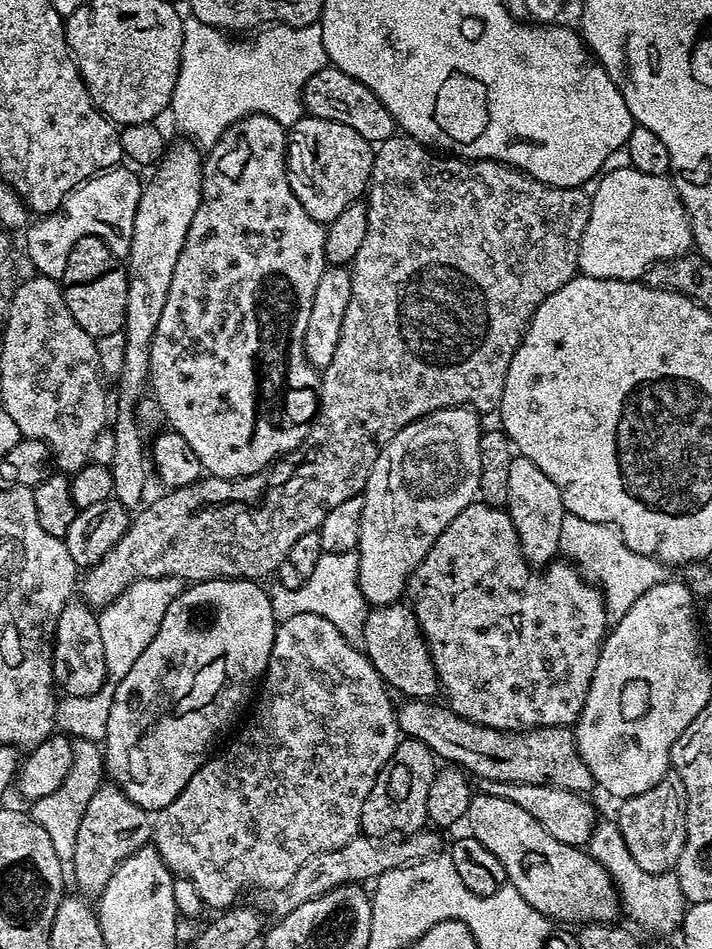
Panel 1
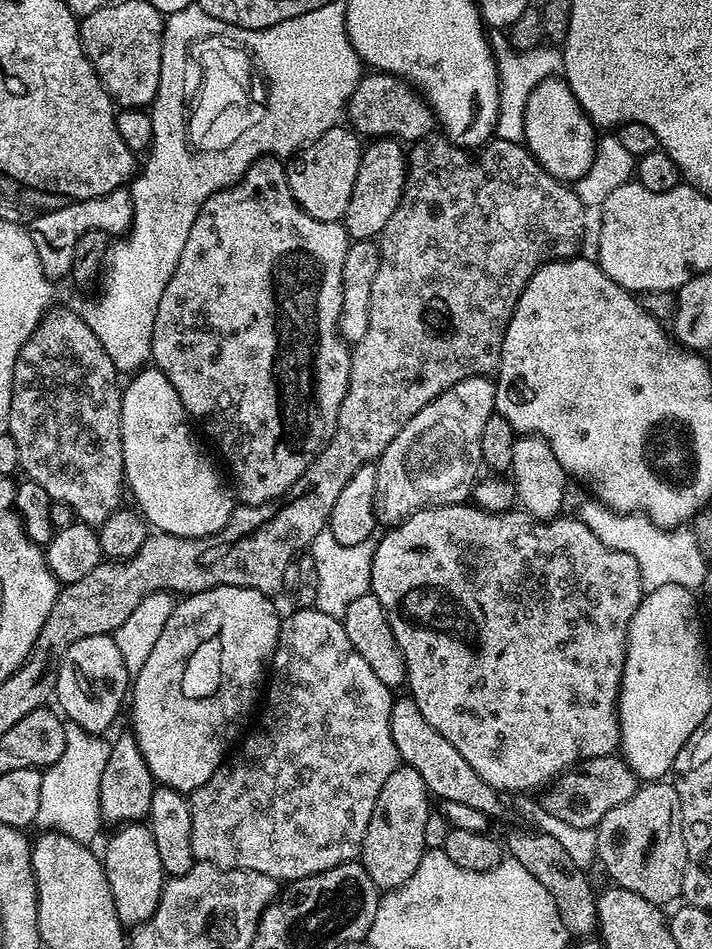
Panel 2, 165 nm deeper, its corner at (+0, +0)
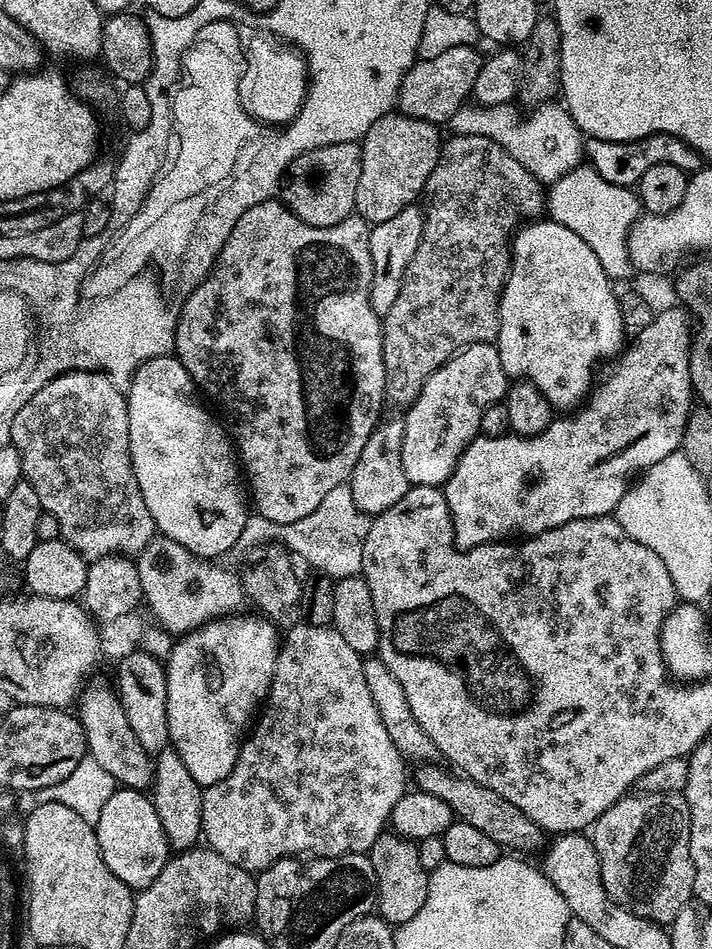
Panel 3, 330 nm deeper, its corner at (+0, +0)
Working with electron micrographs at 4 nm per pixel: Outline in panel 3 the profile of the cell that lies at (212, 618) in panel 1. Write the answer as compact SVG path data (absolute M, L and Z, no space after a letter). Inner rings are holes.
M244 615L221 616L219 620L212 620L209 624L203 624L201 628L196 628L193 632L184 633L173 643L172 652L166 657L166 718L170 726L170 744L171 747L175 748L178 758L182 758L182 762L186 762L186 770L190 770L194 782L198 782L202 786L222 782L222 778L226 778L226 774L230 774L230 770L234 770L234 762L240 757L240 745L250 728L248 716L253 715L252 717L255 717L258 709L267 701L268 691L274 678L276 659L280 653L282 643L281 637L278 635L278 629L275 624L270 623L263 615Z

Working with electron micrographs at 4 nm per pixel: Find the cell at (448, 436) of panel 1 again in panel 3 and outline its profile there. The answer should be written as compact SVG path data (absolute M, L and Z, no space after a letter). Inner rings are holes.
M495 343L469 344L461 352L451 356L444 365L422 386L420 397L407 405L408 416L403 417L404 437L402 438L402 466L406 470L409 485L425 484L431 488L443 486L456 469L458 458L470 441L481 435L482 414L492 404L499 404L508 395L510 377L502 370L502 358L498 358Z

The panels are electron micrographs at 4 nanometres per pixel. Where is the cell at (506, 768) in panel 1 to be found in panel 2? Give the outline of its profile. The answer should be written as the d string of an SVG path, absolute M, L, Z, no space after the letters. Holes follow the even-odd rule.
M619 755L595 756L585 760L582 767L577 766L563 776L557 776L554 786L543 793L542 805L550 814L570 822L571 826L595 829L614 806L622 806L622 802L634 798L637 787L636 772Z

